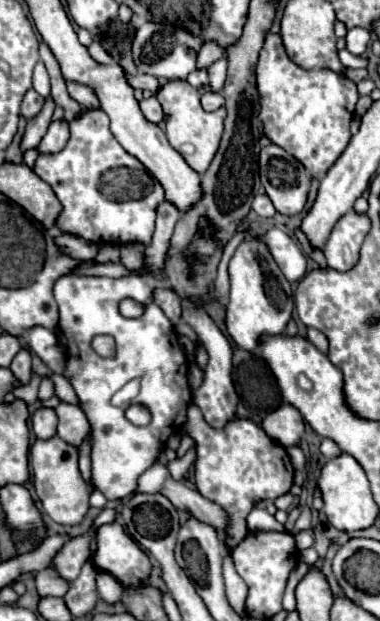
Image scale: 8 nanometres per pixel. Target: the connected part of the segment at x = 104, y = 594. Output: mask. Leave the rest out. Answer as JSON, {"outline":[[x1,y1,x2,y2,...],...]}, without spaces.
{"outline":[[105,572,97,574,97,590,99,590,99,598,105,604,119,602,123,594,123,586,111,574,105,574]]}

